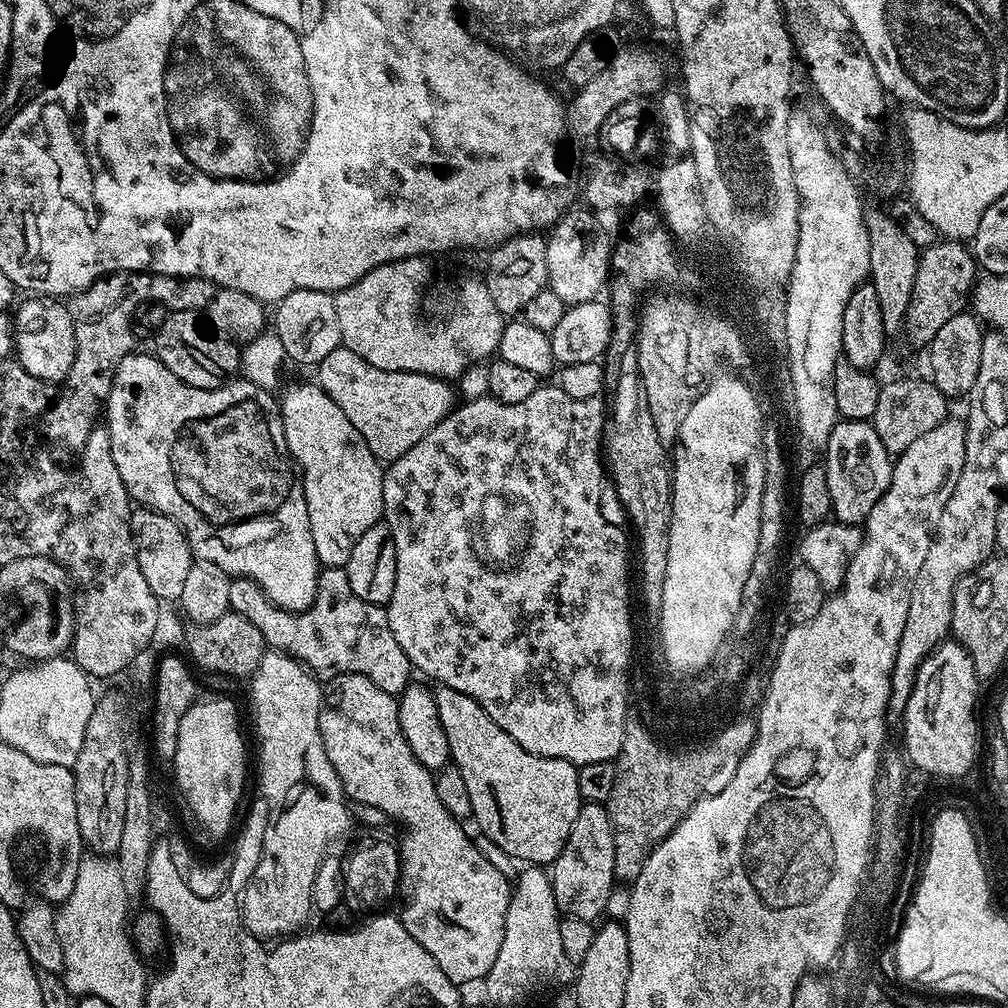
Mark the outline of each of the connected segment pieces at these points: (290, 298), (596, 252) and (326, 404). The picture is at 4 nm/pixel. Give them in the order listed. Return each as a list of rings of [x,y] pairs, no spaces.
[[[294,290],[286,294],[275,305],[274,331],[282,342],[284,355],[296,364],[315,366],[330,354],[330,350],[341,347],[340,331],[338,330],[338,310],[336,298],[331,292],[322,290]]]
[[[573,207],[551,225],[546,239],[546,270],[548,287],[562,298],[566,305],[597,299],[600,287],[610,280],[613,241],[608,241],[608,232],[600,225],[601,217],[587,207]]]
[[[292,384],[286,388],[278,396],[282,430],[304,484],[314,550],[323,567],[343,568],[350,562],[354,542],[370,526],[381,523],[384,468],[370,446],[366,446],[362,434],[354,430],[354,422],[342,414],[338,402],[321,390],[319,384]]]

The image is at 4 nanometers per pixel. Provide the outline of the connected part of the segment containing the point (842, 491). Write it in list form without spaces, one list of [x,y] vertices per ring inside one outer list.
[[[841,419],[834,430],[830,430],[823,456],[822,467],[826,470],[826,482],[830,486],[832,516],[841,524],[863,525],[892,481],[894,460],[886,446],[882,446],[882,438],[878,438],[874,426],[867,420]]]

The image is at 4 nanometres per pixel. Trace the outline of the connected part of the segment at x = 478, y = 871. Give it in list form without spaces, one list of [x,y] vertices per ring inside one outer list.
[[[342,674],[327,681],[326,691],[322,696],[320,727],[324,730],[328,730],[328,727],[336,728],[336,748],[334,746],[328,748],[328,757],[336,765],[336,773],[340,775],[344,791],[353,801],[355,801],[354,799],[361,800],[362,803],[369,804],[370,807],[377,808],[380,812],[385,812],[390,819],[397,820],[404,827],[404,837],[399,837],[398,840],[400,850],[400,887],[398,889],[400,912],[398,911],[398,919],[402,922],[402,926],[406,926],[406,930],[412,935],[414,942],[418,942],[418,946],[422,946],[422,950],[426,950],[426,954],[430,954],[430,958],[434,958],[434,962],[438,962],[442,974],[446,974],[446,978],[450,978],[450,982],[454,982],[458,986],[465,986],[464,984],[470,983],[471,980],[480,982],[490,970],[490,966],[494,966],[494,958],[498,958],[498,949],[502,947],[502,934],[506,930],[508,899],[512,896],[510,880],[478,852],[478,847],[473,844],[473,837],[464,833],[465,825],[461,821],[455,820],[446,810],[446,806],[442,806],[442,801],[438,799],[435,775],[426,766],[422,766],[422,762],[418,762],[418,758],[414,756],[414,750],[410,750],[410,746],[402,734],[402,726],[398,722],[396,701],[397,697],[386,694],[386,690],[378,690],[378,686],[374,686],[374,682],[370,682],[370,678],[366,678],[362,674]]]

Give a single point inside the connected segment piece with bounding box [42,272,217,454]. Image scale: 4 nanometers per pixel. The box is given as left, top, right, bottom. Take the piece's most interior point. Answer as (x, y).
(102, 314)

